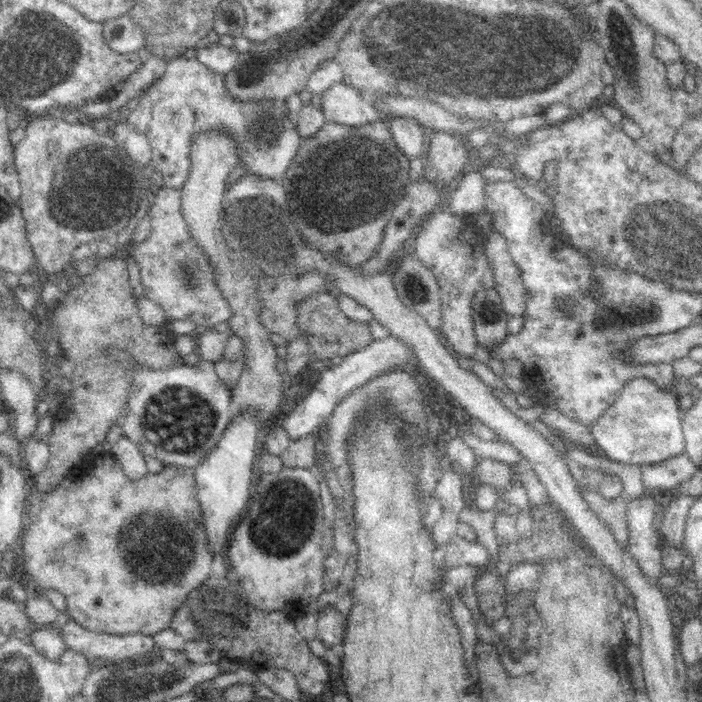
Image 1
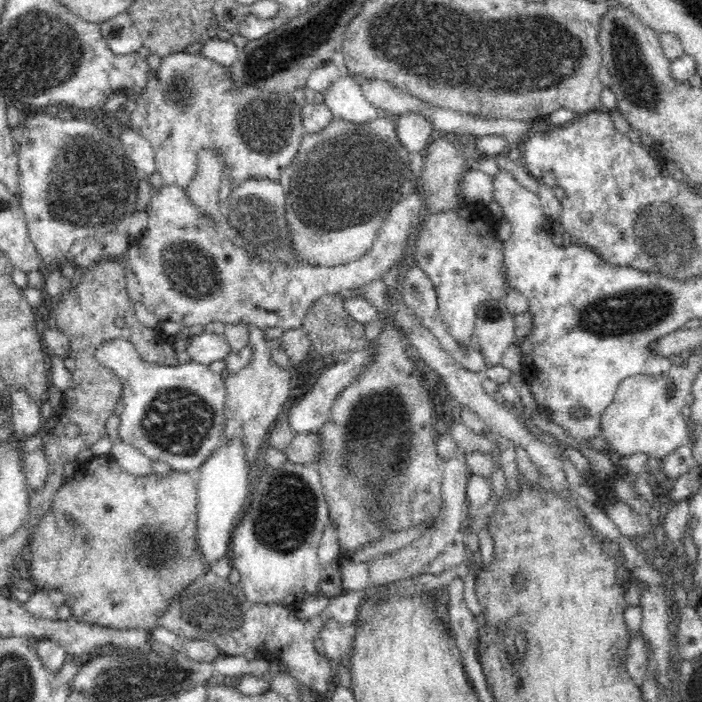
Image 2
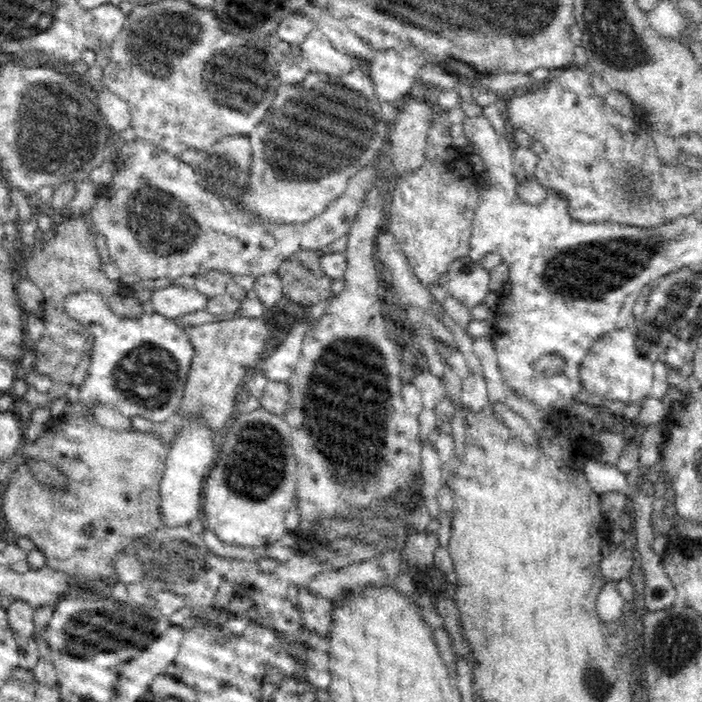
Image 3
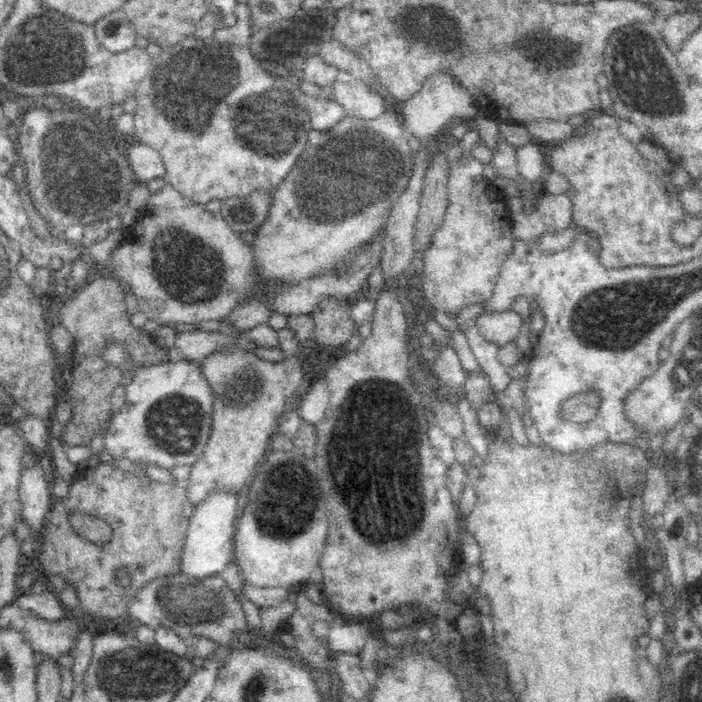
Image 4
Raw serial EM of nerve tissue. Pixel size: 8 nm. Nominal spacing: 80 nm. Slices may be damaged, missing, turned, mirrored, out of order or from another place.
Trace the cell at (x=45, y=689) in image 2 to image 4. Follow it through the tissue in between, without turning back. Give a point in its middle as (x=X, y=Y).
(x=5, y=679)

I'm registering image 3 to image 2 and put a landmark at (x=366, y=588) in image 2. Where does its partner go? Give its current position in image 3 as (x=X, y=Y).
(x=335, y=542)

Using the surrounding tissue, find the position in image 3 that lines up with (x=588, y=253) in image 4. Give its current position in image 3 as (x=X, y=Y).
(x=559, y=208)

